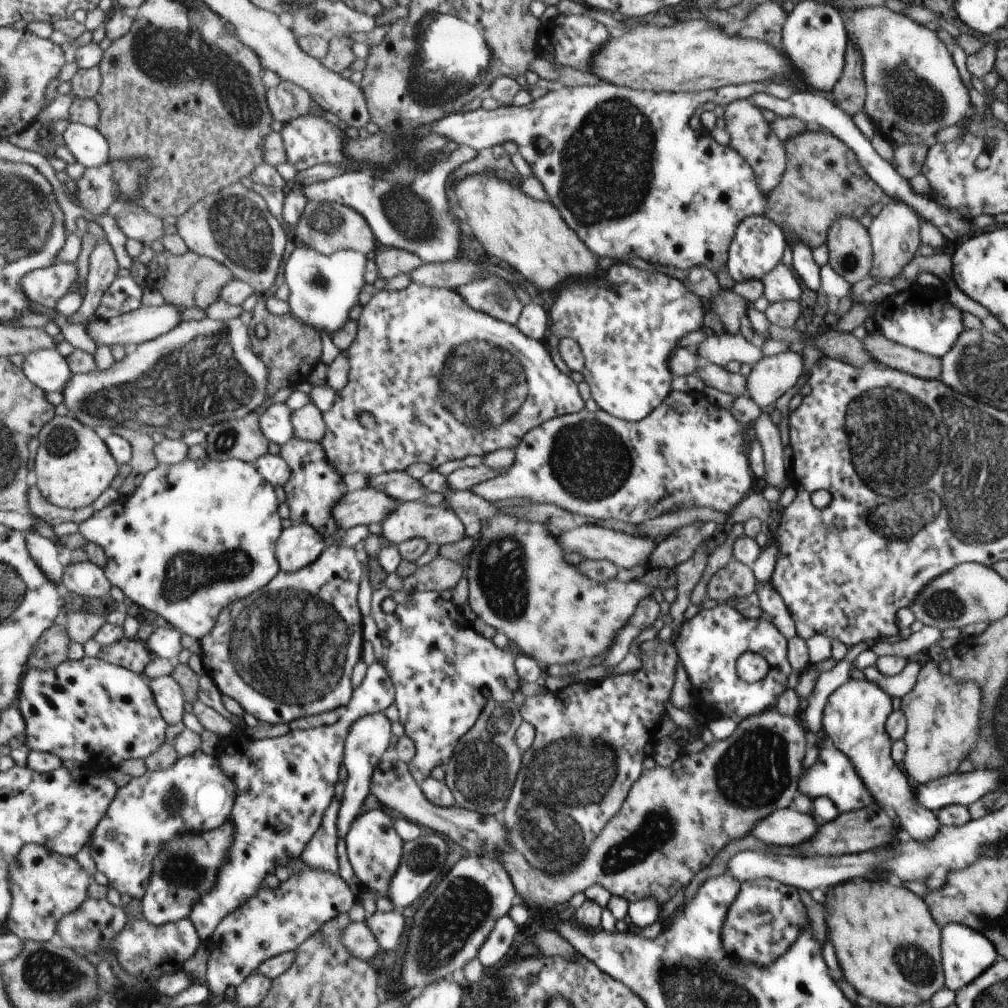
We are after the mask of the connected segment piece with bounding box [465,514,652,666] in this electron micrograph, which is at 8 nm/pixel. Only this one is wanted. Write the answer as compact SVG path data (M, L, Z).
M495 514L481 527L473 541L465 572L468 582L467 604L477 618L495 628L496 632L503 632L509 642L513 642L523 654L534 658L539 664L569 664L605 654L607 648L611 648L611 640L615 640L619 630L634 614L638 603L651 595L652 589L631 580L624 583L611 579L593 584L593 580L583 578L581 572L563 560L559 546L549 536L548 526L541 522Z

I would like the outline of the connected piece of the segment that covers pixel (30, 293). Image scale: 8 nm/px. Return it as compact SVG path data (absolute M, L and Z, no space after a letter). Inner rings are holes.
M58 262L27 274L22 280L21 288L34 303L45 308L57 308L59 300L71 291L77 278L79 272L76 263Z

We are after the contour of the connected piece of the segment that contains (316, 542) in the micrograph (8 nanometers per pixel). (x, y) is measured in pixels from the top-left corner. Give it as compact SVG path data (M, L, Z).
M297 523L287 529L278 540L277 557L281 571L299 572L315 564L327 549L325 537L307 523Z

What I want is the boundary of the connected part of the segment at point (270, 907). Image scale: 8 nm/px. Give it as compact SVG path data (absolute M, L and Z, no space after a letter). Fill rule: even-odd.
M303 858L291 860L288 866L291 873L287 880L274 889L263 886L257 896L226 916L210 938L207 988L218 1000L224 999L229 986L238 987L257 973L263 962L296 951L327 922L347 913L353 905L353 894L339 873L313 870L303 862Z

